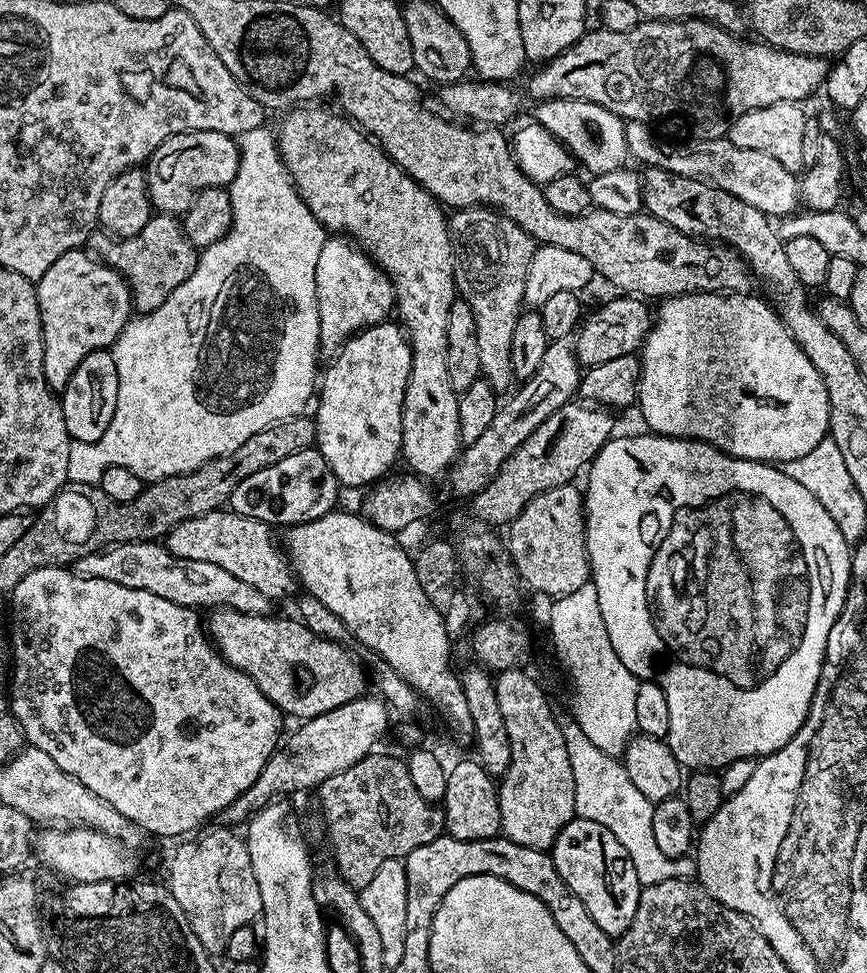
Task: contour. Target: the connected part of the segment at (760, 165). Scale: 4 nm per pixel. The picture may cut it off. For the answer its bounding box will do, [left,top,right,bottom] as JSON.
[625,120,800,218]

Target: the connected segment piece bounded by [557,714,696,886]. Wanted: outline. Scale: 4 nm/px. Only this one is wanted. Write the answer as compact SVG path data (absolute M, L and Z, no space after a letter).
M563 714L557 717L562 730L562 736L566 739L567 753L570 755L571 770L574 771L574 796L575 810L577 817L581 820L598 822L604 826L618 839L626 850L627 856L634 864L635 873L638 874L638 880L642 886L657 885L658 882L664 882L673 879L693 879L696 876L696 861L693 857L680 857L677 860L670 860L662 850L659 850L655 844L653 832L653 810L655 805L653 801L648 800L644 794L630 780L626 774L623 763L617 758L605 754L594 742L586 737L582 728L578 726L571 715Z

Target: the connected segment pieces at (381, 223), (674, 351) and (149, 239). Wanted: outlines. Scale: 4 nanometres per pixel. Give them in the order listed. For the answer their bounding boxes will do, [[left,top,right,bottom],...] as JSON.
[[275,106,462,478],[636,292,829,462],[84,214,198,314]]

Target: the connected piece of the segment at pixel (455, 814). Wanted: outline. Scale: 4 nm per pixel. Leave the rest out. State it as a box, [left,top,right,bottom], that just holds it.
[442,760,502,840]

